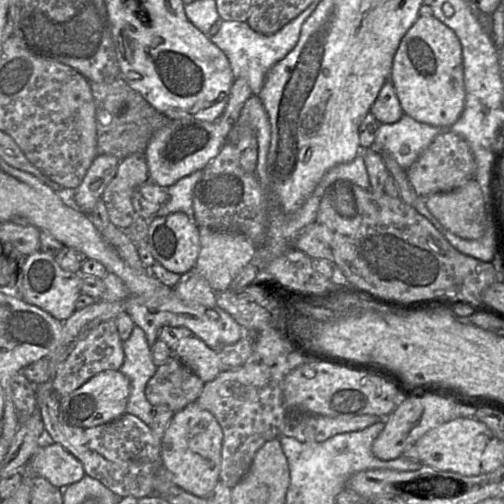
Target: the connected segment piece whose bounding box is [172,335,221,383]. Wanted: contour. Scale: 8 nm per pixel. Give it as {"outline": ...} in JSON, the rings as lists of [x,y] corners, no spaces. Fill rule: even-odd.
{"outline":[[[194,335],[181,339],[172,348],[172,355],[188,366],[204,383],[214,380],[221,372],[218,352]]]}

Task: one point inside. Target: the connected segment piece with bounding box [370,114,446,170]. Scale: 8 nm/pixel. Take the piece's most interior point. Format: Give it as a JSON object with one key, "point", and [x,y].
{"point":[404,141]}

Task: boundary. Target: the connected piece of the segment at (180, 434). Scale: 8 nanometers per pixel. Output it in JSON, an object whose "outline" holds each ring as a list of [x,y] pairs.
{"outline":[[[192,402],[174,413],[161,441],[161,457],[175,484],[198,497],[207,497],[219,481],[223,431],[215,416]]]}

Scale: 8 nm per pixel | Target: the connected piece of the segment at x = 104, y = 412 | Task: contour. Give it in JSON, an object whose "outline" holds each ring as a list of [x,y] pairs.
{"outline":[[[120,370],[102,371],[70,394],[59,398],[61,417],[71,426],[83,428],[108,423],[125,414],[130,391],[130,380]]]}

